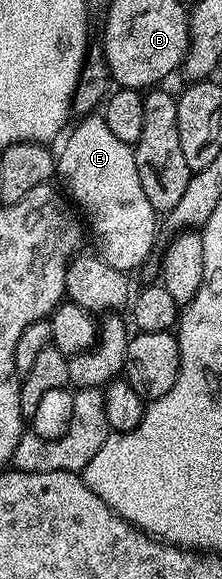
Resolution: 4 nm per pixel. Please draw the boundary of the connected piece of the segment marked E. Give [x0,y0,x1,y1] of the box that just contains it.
[55,114,159,274]

